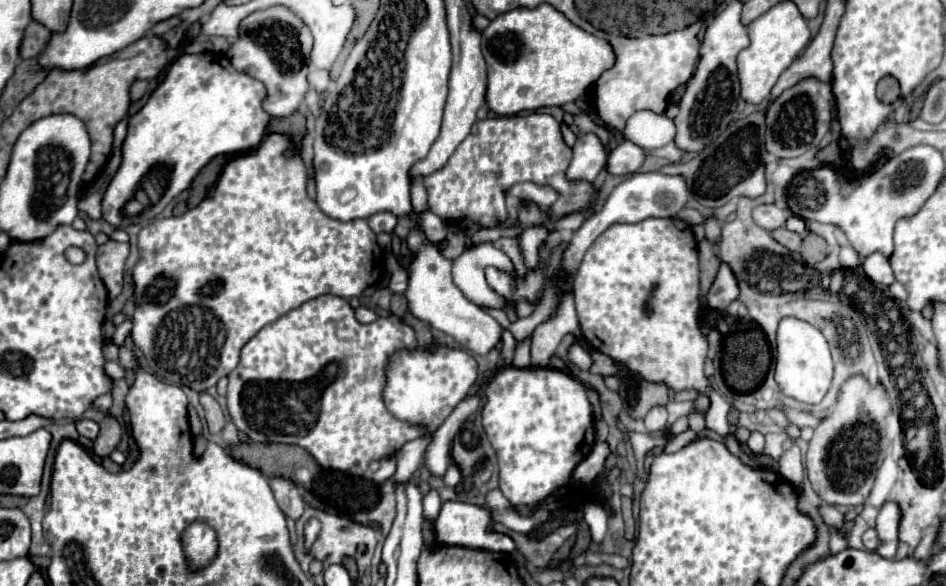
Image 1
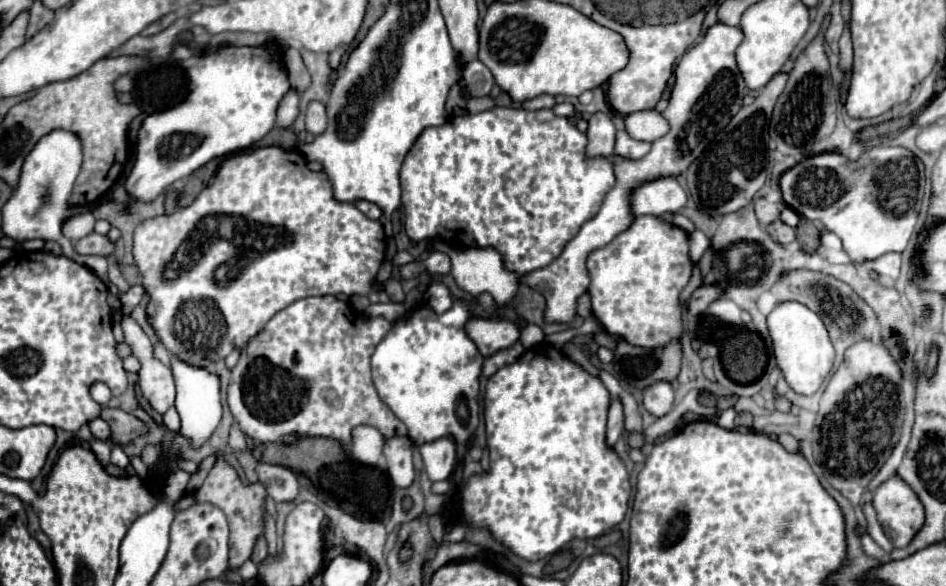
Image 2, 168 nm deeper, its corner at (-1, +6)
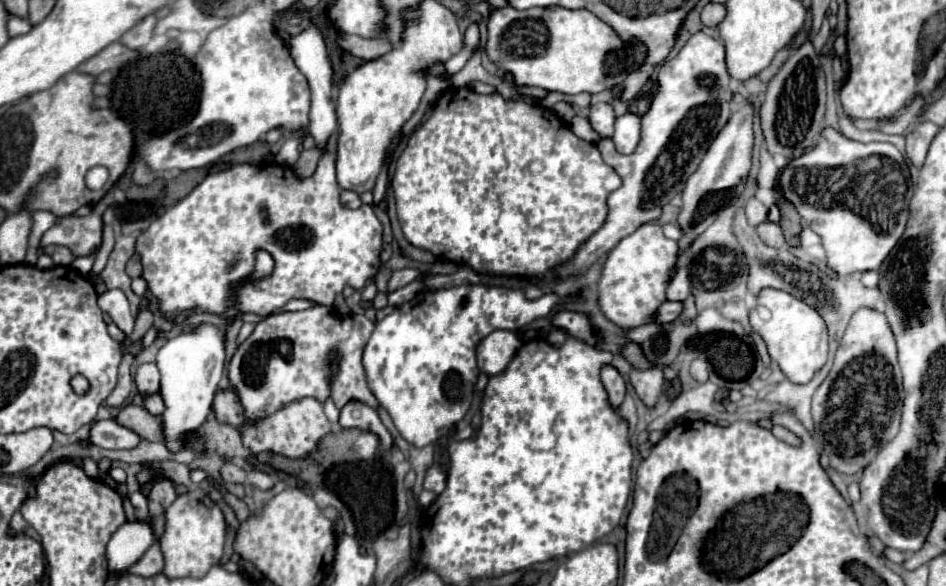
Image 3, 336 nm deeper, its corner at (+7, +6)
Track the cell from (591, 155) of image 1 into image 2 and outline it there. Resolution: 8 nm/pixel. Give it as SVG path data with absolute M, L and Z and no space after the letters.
M594 113L588 119L588 157L610 157L614 153L614 123L606 113Z

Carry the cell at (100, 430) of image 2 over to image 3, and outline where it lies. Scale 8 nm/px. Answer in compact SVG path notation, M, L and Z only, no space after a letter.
M108 419L92 423L90 441L104 449L130 449L138 445L140 437L126 427L120 427L114 419Z

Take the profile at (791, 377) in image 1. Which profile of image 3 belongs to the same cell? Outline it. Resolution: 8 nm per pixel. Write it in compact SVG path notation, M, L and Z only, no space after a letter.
M764 289L758 295L758 305L764 307L768 315L762 317L758 311L752 311L750 325L764 339L772 361L778 363L780 371L792 383L798 383L798 385L810 383L814 373L826 363L826 357L828 357L828 333L826 333L824 319L804 301L794 299L792 295L776 289Z

